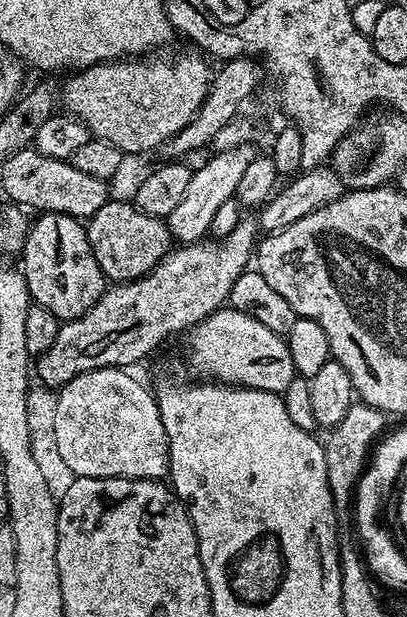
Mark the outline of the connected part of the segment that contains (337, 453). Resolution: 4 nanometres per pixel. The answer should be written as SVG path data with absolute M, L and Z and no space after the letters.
M355 401L352 402L349 413L345 413L345 417L341 417L341 421L335 427L330 428L328 435L331 436L325 439L323 452L325 453L325 469L327 470L329 489L335 502L336 516L343 517L346 511L348 514L352 510L353 492L363 474L373 444L384 434L383 426L386 423L389 423L389 419L382 411L370 407L368 403Z

